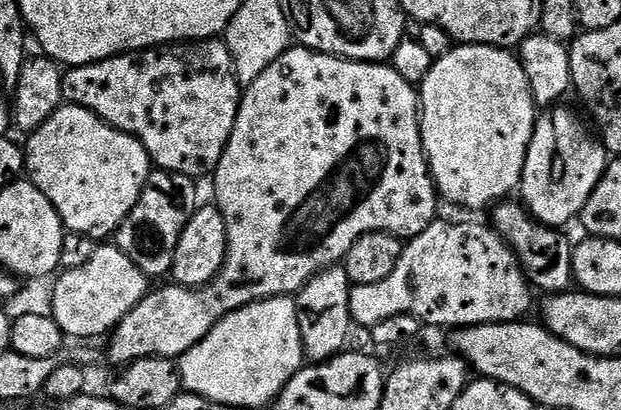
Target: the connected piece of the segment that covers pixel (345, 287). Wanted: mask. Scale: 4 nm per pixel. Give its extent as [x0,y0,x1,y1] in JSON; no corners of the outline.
[298,265,354,364]

